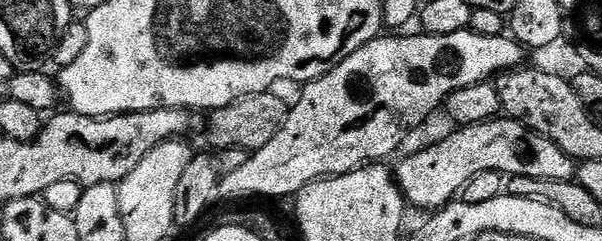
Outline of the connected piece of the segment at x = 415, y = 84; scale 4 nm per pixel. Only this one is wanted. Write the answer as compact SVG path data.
M471 30L459 32L458 34L446 34L445 36L429 36L427 34L419 34L420 36L404 36L408 34L381 34L375 40L371 40L366 46L362 46L354 54L350 54L350 58L346 58L338 67L329 70L321 80L311 81L303 89L304 92L300 96L300 101L296 105L287 109L284 122L281 128L274 134L274 138L270 138L270 142L266 142L266 146L255 149L249 155L246 166L238 166L238 170L227 173L220 181L219 199L223 200L240 200L243 196L289 196L295 197L308 184L313 184L316 180L327 180L329 176L341 176L347 172L353 172L356 168L363 168L366 164L374 164L377 162L387 161L388 155L399 146L404 140L404 135L411 130L415 124L420 124L436 107L443 105L450 94L454 94L454 90L462 90L466 86L474 86L475 84L483 84L491 81L502 72L513 71L525 63L525 49L513 40L511 35L502 36L483 36Z

